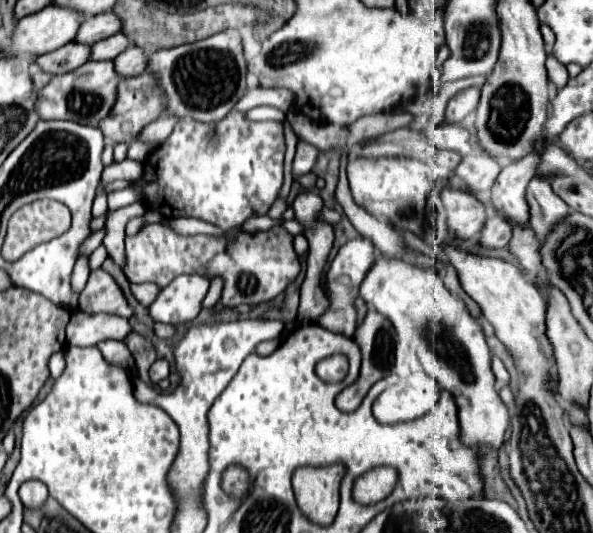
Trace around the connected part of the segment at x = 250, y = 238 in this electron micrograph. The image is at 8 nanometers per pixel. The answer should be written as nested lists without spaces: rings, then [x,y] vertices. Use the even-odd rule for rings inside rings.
[[[148,224],[138,234],[126,236],[126,262],[122,270],[132,284],[153,282],[161,289],[169,284],[174,274],[218,274],[224,278],[220,302],[234,308],[240,304],[260,304],[276,298],[296,280],[300,262],[292,248],[292,234],[288,234],[282,226],[254,234],[242,230],[236,242],[228,244],[226,238],[218,240],[202,234],[182,236],[169,225]]]

